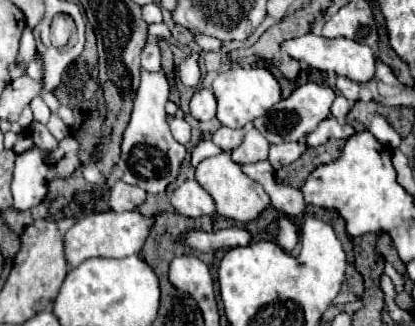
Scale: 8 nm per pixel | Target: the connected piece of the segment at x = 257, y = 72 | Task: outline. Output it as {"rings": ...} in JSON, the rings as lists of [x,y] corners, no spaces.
{"rings":[[[233,67],[219,73],[217,79],[213,81],[213,91],[217,97],[217,119],[225,127],[233,127],[233,129],[247,127],[249,123],[253,123],[253,119],[265,115],[265,111],[269,111],[275,103],[281,101],[279,81],[273,77],[269,69],[259,69],[259,67],[253,69]]]}

